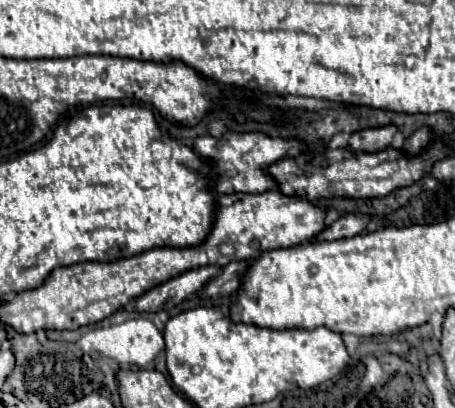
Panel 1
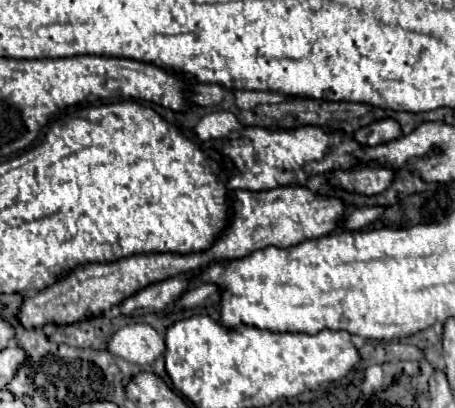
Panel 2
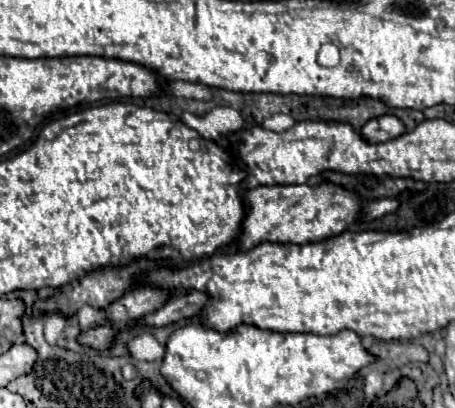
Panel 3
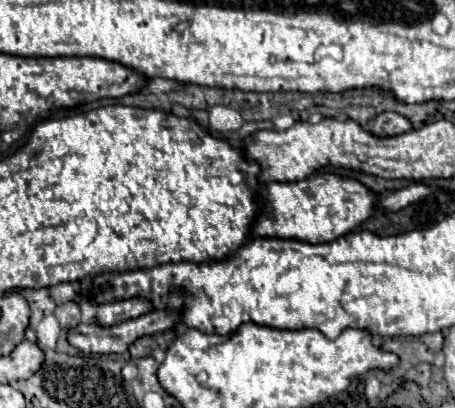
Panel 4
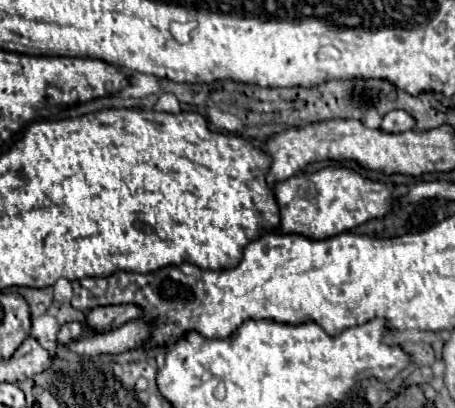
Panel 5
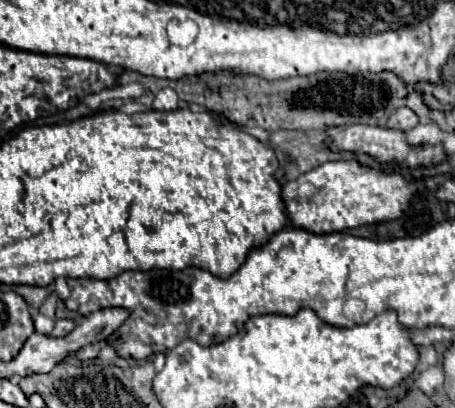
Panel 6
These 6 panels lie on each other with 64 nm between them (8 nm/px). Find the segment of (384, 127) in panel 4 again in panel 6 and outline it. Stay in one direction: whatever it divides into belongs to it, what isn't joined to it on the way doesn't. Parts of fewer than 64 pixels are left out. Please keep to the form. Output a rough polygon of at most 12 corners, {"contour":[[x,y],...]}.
{"contour":[[398,108],[388,128],[412,130],[418,116],[410,108]]}

